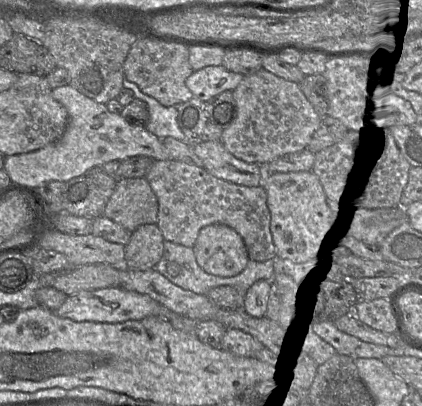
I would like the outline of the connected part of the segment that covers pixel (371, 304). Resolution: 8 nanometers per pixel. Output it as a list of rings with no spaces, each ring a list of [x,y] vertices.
[[[388,298],[360,301],[354,307],[354,314],[360,321],[375,330],[387,334],[399,334],[399,322],[392,300]]]

